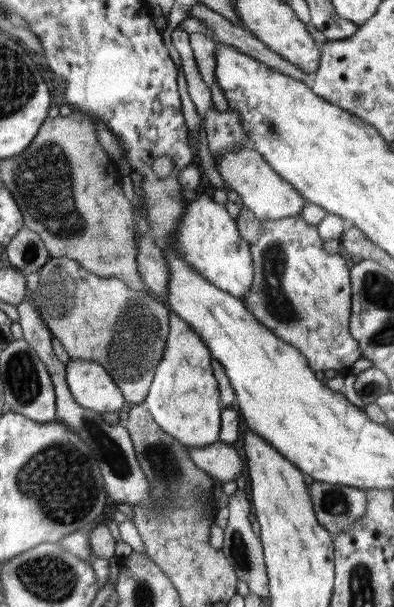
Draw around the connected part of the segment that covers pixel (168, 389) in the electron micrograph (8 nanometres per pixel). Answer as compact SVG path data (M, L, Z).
M169 310L170 325L162 360L157 366L143 404L168 435L187 447L208 447L219 440L221 409L219 387L213 375L208 347L192 331L192 325Z

